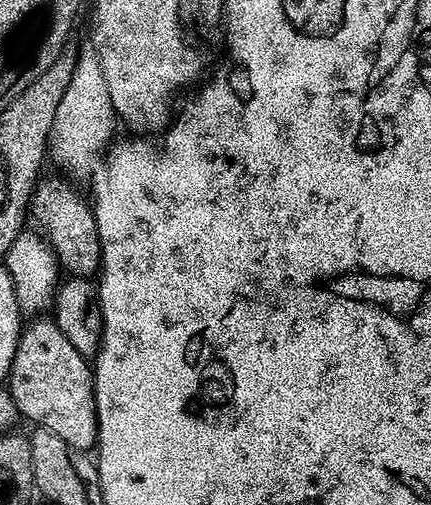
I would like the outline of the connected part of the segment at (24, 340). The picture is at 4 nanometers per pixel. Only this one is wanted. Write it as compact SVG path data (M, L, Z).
M32 318L32 320L23 325L20 333L20 341L16 344L16 353L14 354L14 362L10 366L6 377L6 387L9 394L14 398L16 408L20 411L21 417L26 421L29 420L32 426L36 428L45 428L50 430L50 434L58 434L58 438L62 438L62 442L66 442L78 452L87 453L96 447L96 399L94 398L94 390L92 389L92 368L89 361L82 354L78 354L78 350L74 350L74 346L70 346L66 334L62 334L62 330L58 330L55 319L40 320L44 318Z

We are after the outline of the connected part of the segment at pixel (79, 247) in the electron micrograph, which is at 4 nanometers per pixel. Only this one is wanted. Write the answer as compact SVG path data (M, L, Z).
M52 176L49 180L41 179L32 193L30 205L31 219L36 219L36 224L41 228L43 239L52 249L57 261L73 276L95 277L100 270L100 239L96 237L96 220L92 216L91 207L67 184L64 180Z

